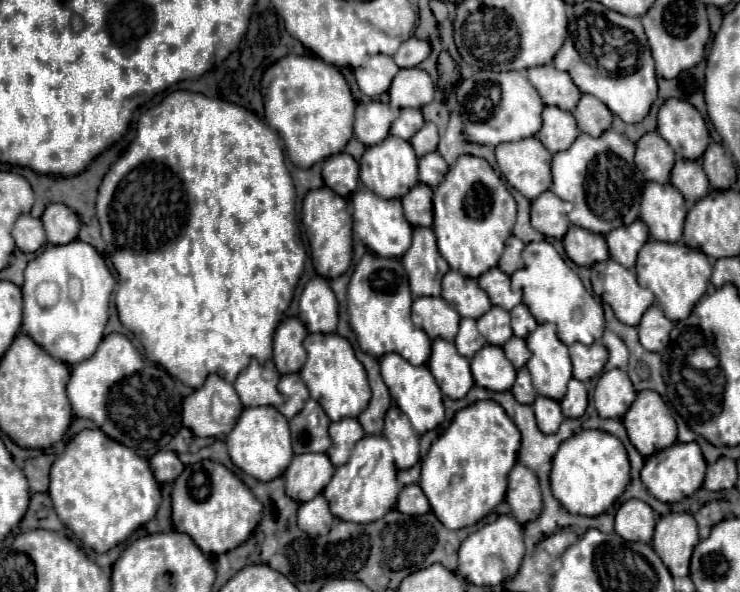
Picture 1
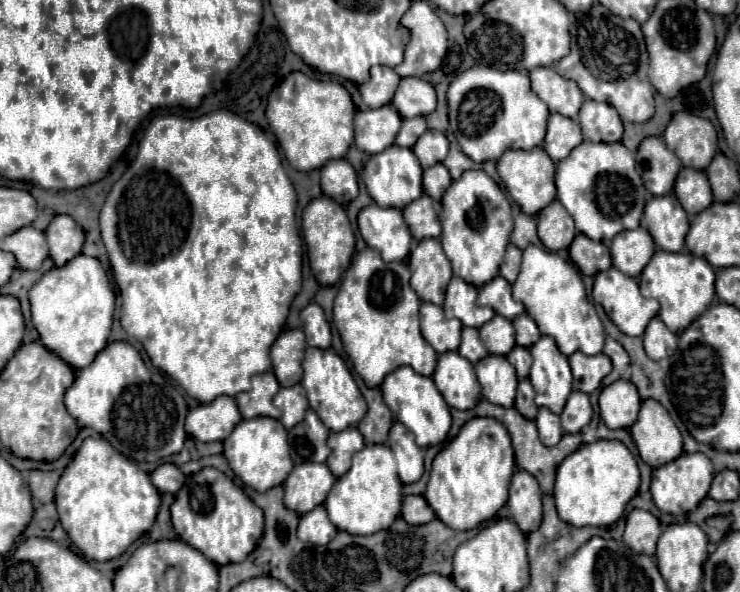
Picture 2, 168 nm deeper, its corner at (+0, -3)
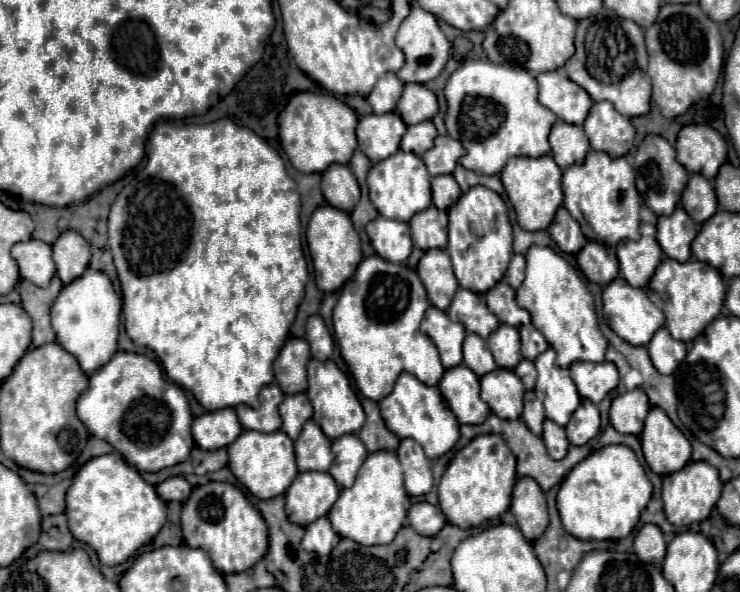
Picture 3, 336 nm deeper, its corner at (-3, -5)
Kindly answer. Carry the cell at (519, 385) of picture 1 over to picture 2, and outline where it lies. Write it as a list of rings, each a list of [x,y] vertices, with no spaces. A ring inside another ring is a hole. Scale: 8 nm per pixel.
[[[521,379],[517,387],[517,399],[515,399],[515,409],[525,417],[525,419],[535,419],[537,415],[537,405],[535,405],[535,389],[531,387],[529,379]]]

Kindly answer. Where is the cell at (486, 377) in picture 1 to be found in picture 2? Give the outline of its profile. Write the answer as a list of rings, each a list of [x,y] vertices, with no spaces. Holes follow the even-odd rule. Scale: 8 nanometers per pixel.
[[[487,355],[475,365],[483,399],[499,407],[513,407],[517,393],[517,375],[511,363],[501,355]]]

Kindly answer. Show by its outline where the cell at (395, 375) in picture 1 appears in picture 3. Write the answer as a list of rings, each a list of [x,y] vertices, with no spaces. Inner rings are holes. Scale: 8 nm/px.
[[[400,373],[392,393],[380,401],[380,411],[386,421],[386,427],[392,433],[396,433],[400,439],[412,437],[414,441],[418,441],[426,457],[430,459],[448,453],[460,437],[458,419],[454,417],[454,413],[450,413],[446,401],[442,401],[442,393],[438,393],[436,387],[422,385],[422,381],[418,381],[412,373]]]

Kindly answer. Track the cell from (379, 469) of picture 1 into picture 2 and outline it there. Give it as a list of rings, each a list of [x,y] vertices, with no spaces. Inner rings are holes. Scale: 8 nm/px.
[[[367,445],[363,451],[355,453],[351,469],[343,479],[337,479],[331,493],[325,499],[325,507],[331,523],[337,529],[351,535],[373,535],[377,531],[389,529],[399,517],[403,501],[404,483],[397,477],[397,463],[387,445]]]

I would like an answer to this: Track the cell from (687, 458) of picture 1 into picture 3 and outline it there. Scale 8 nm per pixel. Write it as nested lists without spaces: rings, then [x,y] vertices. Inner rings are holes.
[[[690,461],[684,465],[680,471],[670,473],[662,481],[662,503],[664,503],[664,513],[672,525],[692,525],[704,521],[712,507],[716,505],[718,497],[722,491],[722,481],[718,477],[718,469],[714,469],[706,461]]]

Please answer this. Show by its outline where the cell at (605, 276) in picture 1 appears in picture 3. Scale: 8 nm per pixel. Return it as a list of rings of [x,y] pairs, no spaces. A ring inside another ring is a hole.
[[[616,277],[604,287],[602,313],[610,329],[614,329],[614,333],[618,333],[624,341],[630,341],[630,345],[648,345],[650,337],[664,325],[664,313],[648,299],[644,289],[628,285],[622,277]]]

